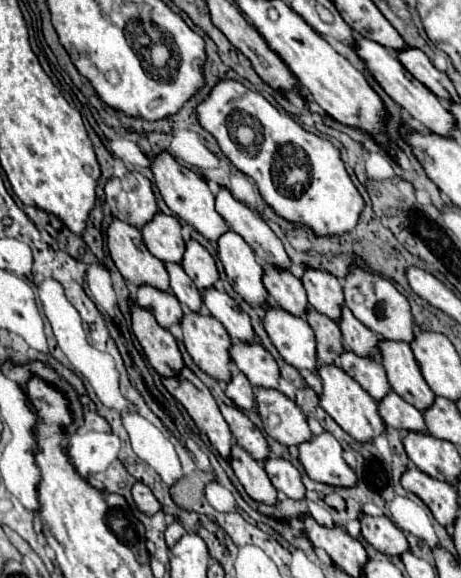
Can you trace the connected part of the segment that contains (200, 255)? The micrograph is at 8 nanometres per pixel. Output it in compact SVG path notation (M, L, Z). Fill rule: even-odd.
M194 239L186 241L182 267L188 273L188 277L196 283L198 289L210 287L218 279L218 271L216 271L216 263L214 263L212 255Z

